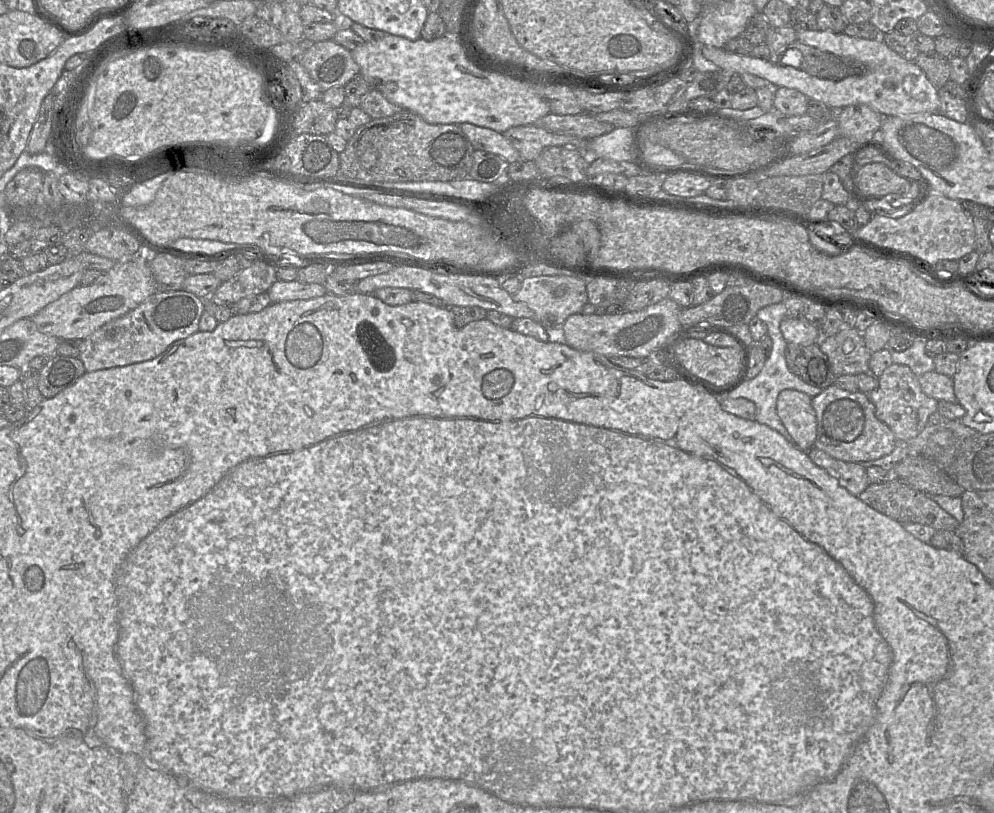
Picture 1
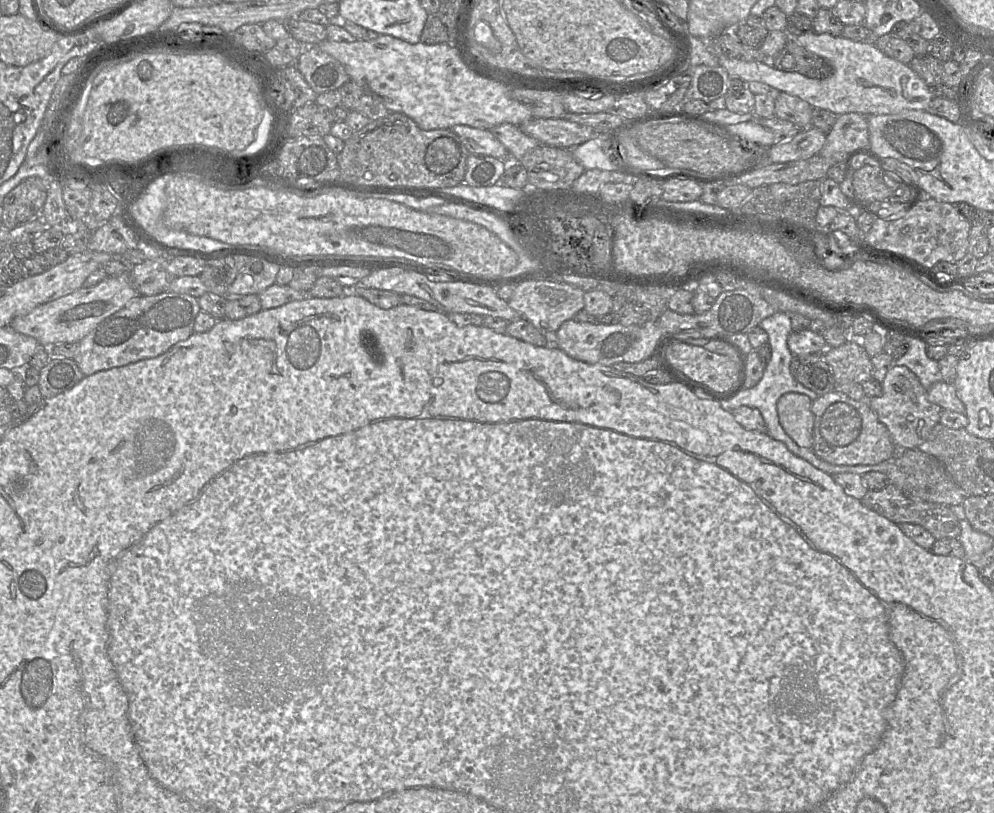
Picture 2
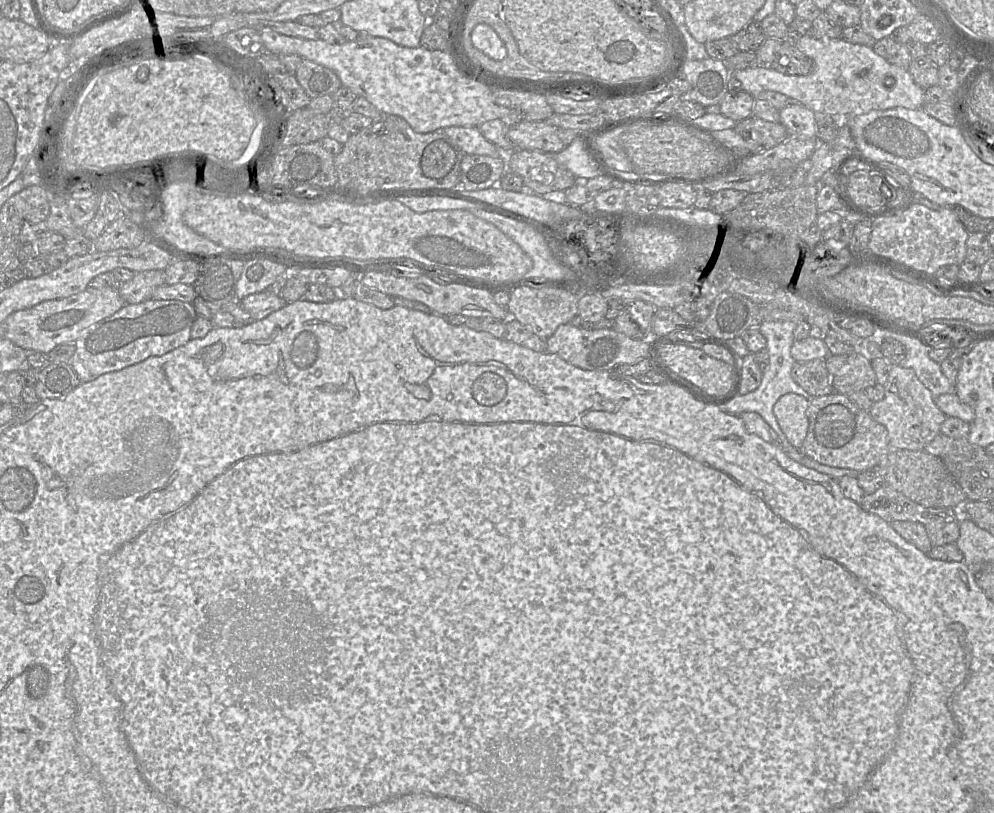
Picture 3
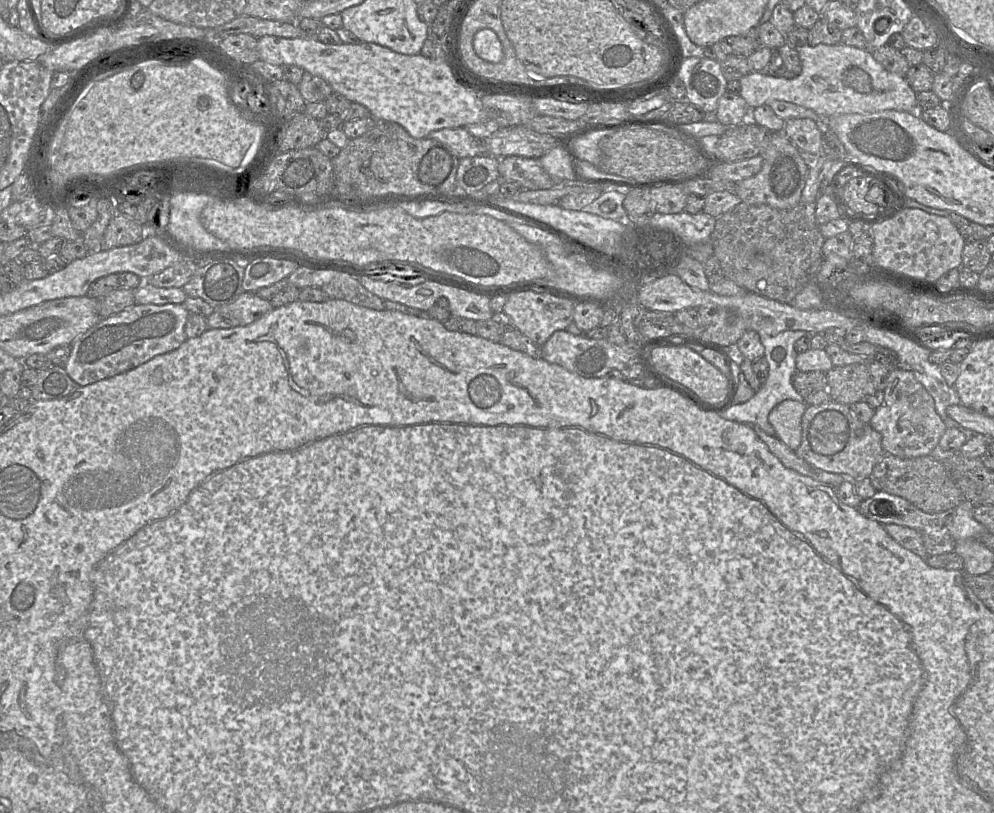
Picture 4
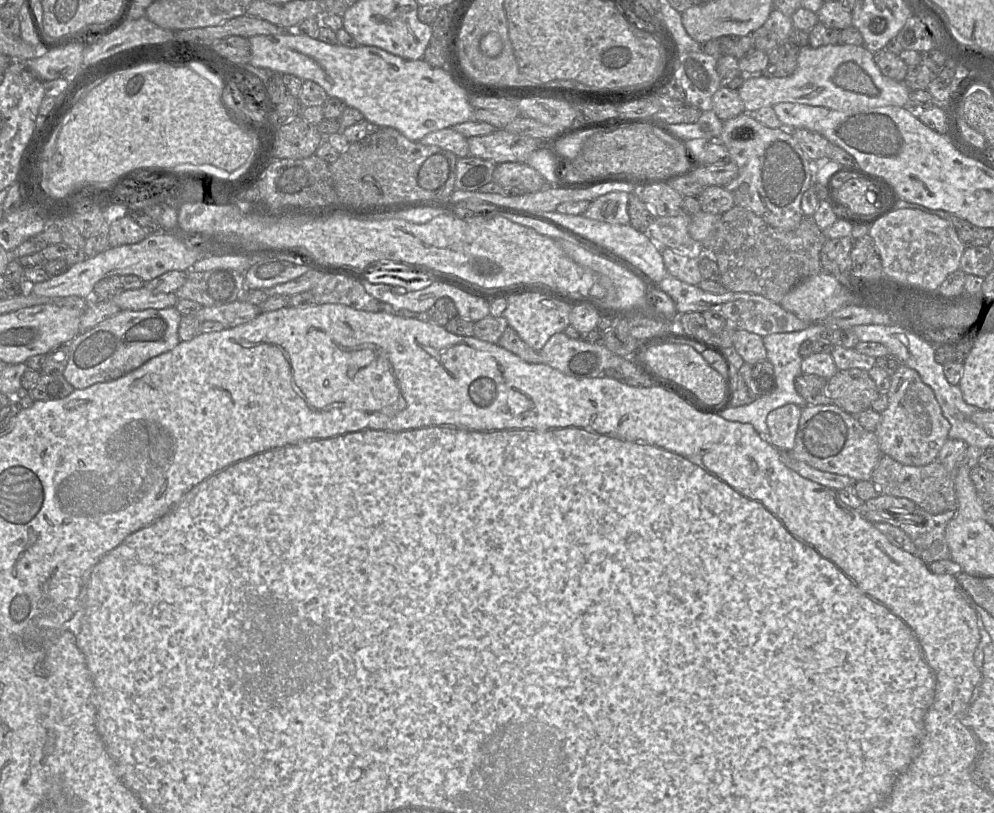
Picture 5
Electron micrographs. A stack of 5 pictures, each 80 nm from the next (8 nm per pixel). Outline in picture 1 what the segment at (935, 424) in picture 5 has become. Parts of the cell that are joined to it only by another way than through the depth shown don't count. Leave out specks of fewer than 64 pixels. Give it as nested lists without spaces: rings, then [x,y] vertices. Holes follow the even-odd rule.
[[[892,363],[878,377],[878,382],[878,387],[868,393],[871,402],[875,406],[876,417],[891,429],[899,444],[905,444],[915,438],[924,429],[930,415],[938,411],[938,401],[922,391],[918,377],[906,365]]]

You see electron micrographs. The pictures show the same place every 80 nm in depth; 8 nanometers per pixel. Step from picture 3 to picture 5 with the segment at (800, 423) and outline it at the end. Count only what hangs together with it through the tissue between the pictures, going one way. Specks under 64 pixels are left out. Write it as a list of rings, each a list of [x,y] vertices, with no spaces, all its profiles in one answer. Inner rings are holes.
[[[788,403],[767,415],[768,440],[781,452],[790,452],[795,445],[801,411],[800,406]]]

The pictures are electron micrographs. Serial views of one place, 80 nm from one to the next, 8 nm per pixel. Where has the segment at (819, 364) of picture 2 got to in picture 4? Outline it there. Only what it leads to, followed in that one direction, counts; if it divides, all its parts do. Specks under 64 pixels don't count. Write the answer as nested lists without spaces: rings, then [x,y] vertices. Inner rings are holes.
[[[796,370],[792,376],[792,384],[795,390],[803,397],[806,405],[819,405],[831,400],[825,372]]]

